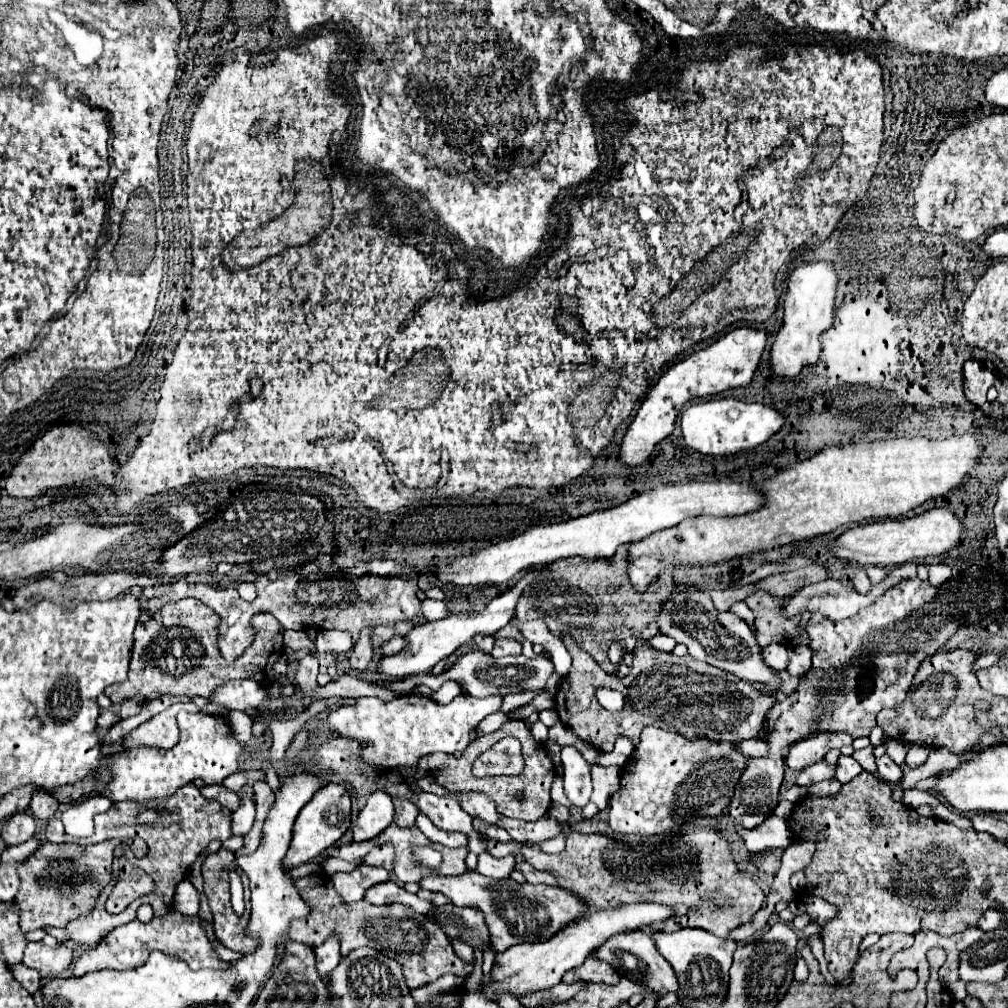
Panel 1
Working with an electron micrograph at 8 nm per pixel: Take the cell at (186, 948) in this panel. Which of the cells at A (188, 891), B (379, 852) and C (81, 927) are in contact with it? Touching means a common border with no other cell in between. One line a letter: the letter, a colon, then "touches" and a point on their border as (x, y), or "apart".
A: touches (182, 913)
B: apart
C: touches (97, 944)

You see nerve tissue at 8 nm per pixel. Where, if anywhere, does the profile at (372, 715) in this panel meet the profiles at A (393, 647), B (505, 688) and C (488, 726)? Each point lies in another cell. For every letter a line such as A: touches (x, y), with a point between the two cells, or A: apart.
A: apart
B: touches (481, 697)
C: touches (486, 716)

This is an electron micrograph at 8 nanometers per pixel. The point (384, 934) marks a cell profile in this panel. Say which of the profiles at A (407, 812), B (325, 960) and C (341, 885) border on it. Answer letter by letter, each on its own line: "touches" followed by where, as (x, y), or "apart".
A: apart
B: touches (337, 941)
C: touches (340, 894)

